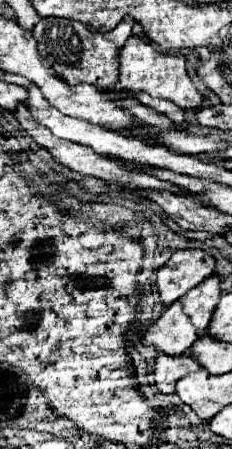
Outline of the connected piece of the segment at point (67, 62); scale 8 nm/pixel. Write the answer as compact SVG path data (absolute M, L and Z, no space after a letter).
M125 16L113 30L109 32L91 32L85 24L75 20L61 18L41 18L41 22L33 28L33 36L37 40L37 50L43 58L53 66L53 70L69 84L93 84L103 90L113 88L119 82L119 54L127 38L131 38L135 20Z

